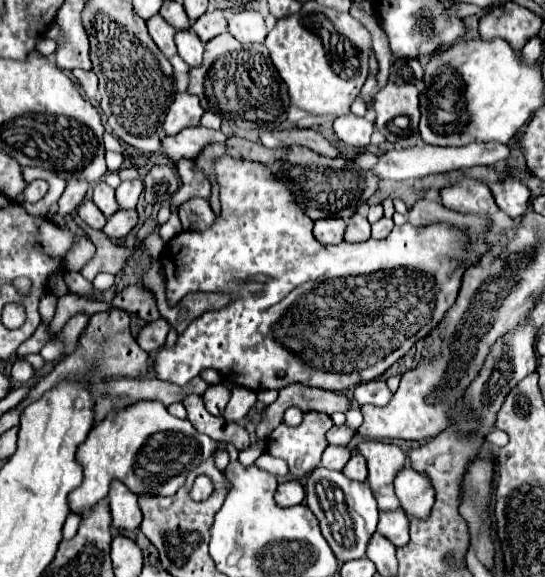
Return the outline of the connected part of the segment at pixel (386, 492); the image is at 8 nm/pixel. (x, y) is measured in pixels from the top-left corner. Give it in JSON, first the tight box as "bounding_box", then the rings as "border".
{"bounding_box":[356,440,406,510],"border":[[[364,440],[356,446],[356,450],[366,458],[368,462],[368,484],[372,488],[372,494],[378,502],[380,510],[394,510],[400,506],[392,480],[396,472],[404,466],[406,456],[404,452],[390,442],[374,442]]]}

